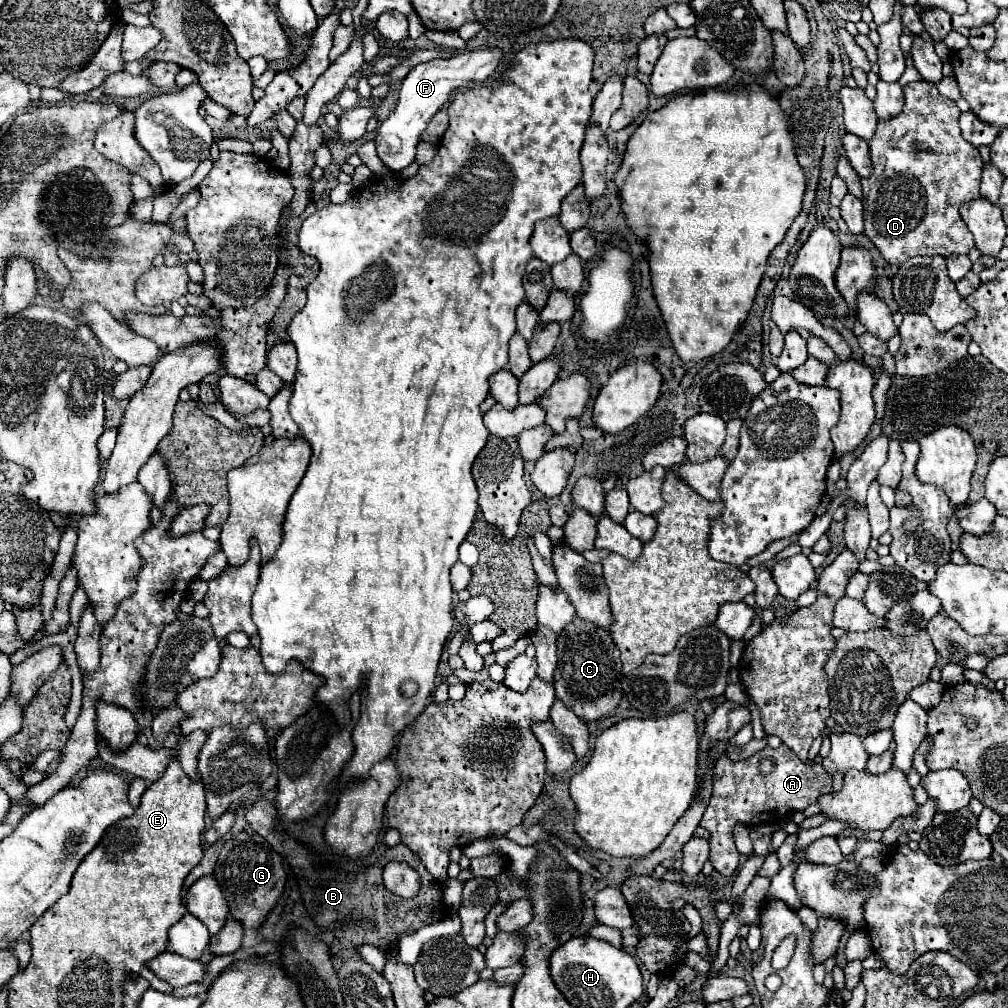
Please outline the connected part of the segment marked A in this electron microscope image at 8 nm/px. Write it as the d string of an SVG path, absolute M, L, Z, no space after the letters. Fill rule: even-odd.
M781 745L779 749L765 747L743 761L731 761L727 755L719 755L713 767L713 793L699 823L711 833L711 865L715 871L721 875L733 875L737 869L739 851L733 841L733 829L737 823L753 827L771 819L785 819L793 811L805 811L819 799L819 795L831 793L831 783L833 777L827 777L827 773L813 773L811 767L807 767L799 757L795 757L795 753L791 753L791 749L787 749L787 745ZM761 757L771 757L775 761L775 771L767 777L759 773Z

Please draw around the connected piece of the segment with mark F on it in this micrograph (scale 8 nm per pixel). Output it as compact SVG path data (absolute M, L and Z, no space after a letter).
M487 47L487 49L465 51L453 59L433 59L433 61L417 65L405 77L401 85L399 103L395 111L377 129L375 145L377 145L377 155L383 161L383 165L393 173L399 173L407 165L411 165L415 159L415 147L421 141L421 133L425 131L425 125L447 103L451 91L459 87L467 87L467 83L487 81L499 69L501 57L503 53L499 49Z

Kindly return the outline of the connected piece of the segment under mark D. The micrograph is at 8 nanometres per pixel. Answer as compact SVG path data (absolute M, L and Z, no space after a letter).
M917 81L917 83L909 83L903 87L905 91L905 105L903 111L891 119L891 121L879 121L873 139L869 141L869 153L871 153L871 161L873 161L873 175L867 179L861 179L863 185L863 205L865 205L865 235L873 241L873 245L879 249L879 253L891 263L891 265L903 265L907 259L917 257L917 255L961 255L961 253L969 253L969 249L973 247L973 237L971 231L967 229L967 225L963 225L963 219L959 217L959 207L967 201L973 201L979 197L979 183L981 183L981 171L983 171L983 163L979 157L979 151L969 145L967 141L963 141L961 137L961 129L959 129L959 115L961 111L957 109L957 105L939 95L935 85L927 85L925 81Z

